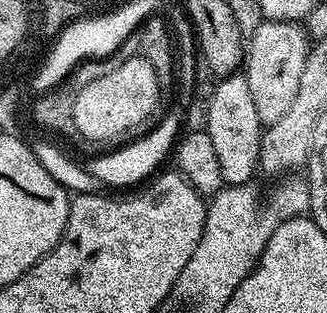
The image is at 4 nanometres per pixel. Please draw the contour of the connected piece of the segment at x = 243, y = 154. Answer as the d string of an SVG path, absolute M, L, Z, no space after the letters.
M243 72L228 74L226 78L214 83L211 97L207 99L207 125L205 127L209 140L213 140L213 148L217 151L217 161L221 164L221 176L228 186L246 186L251 177L259 170L259 153L265 129L257 116L257 108L253 104L253 92L249 92L247 75Z

